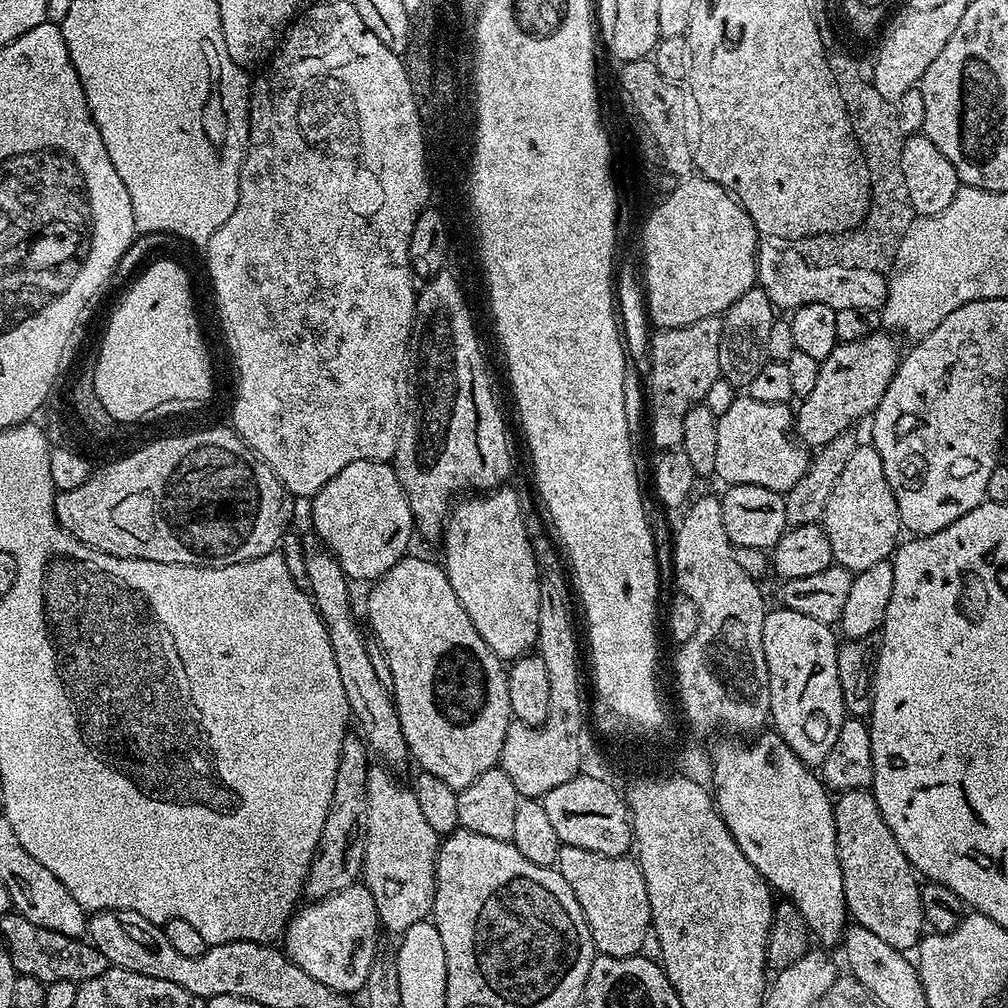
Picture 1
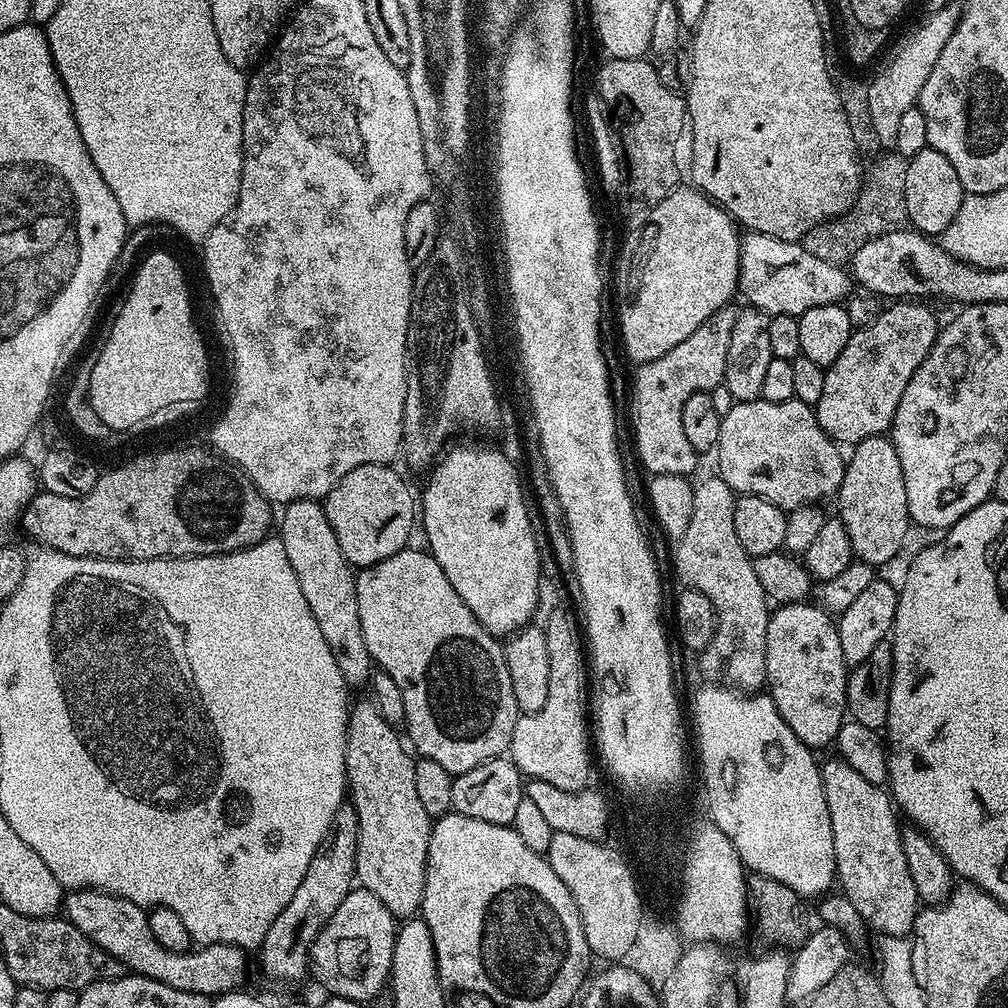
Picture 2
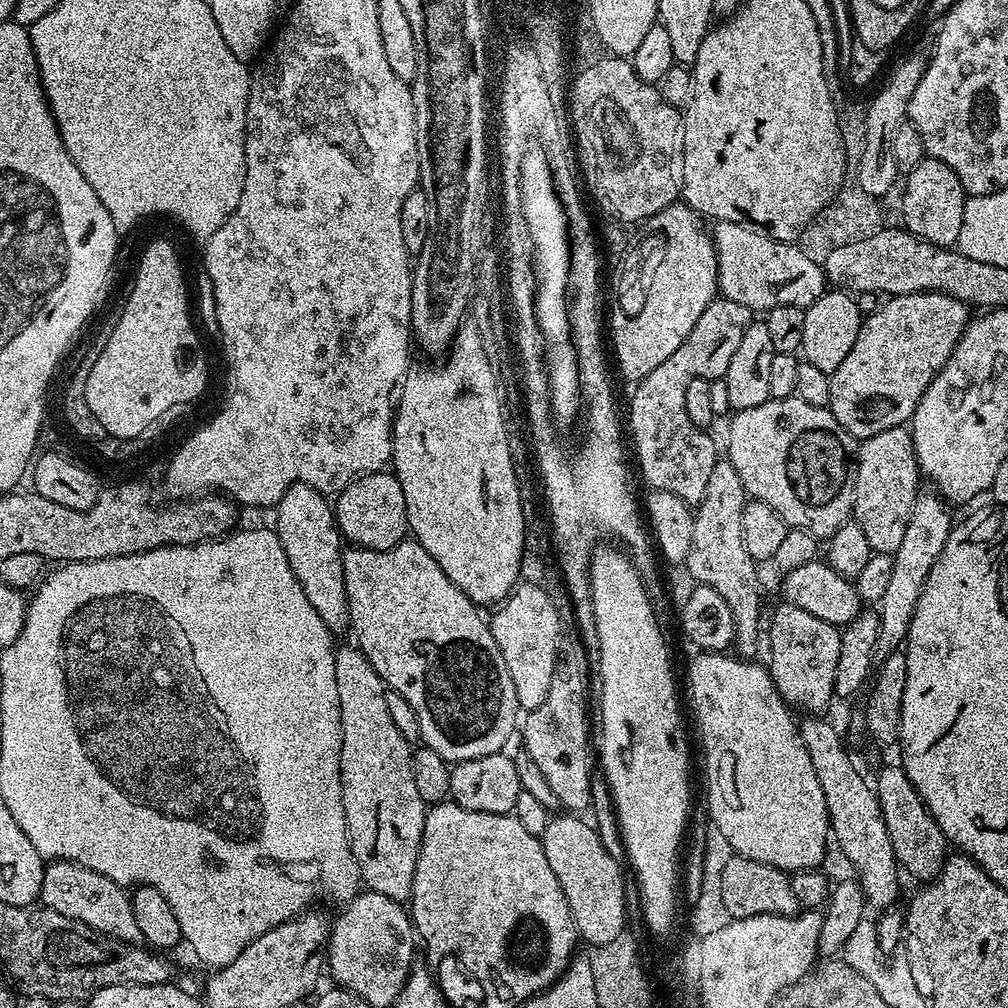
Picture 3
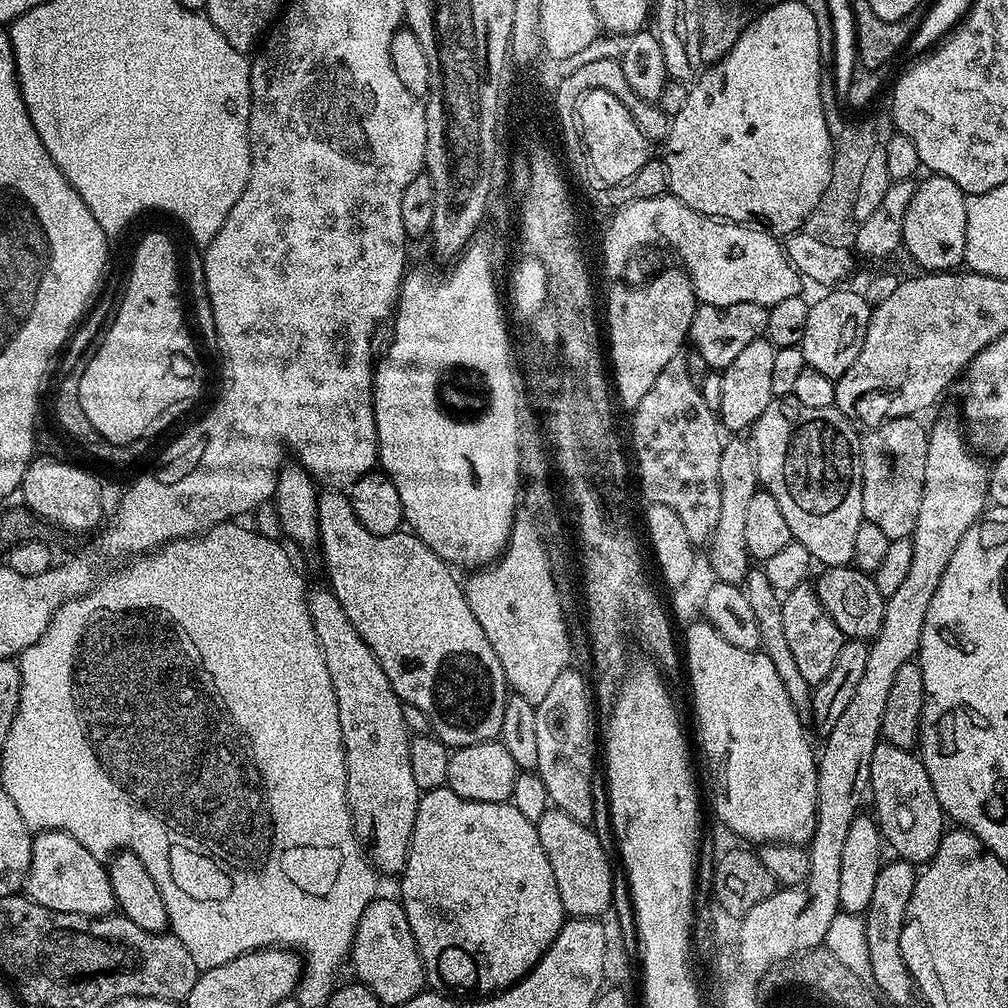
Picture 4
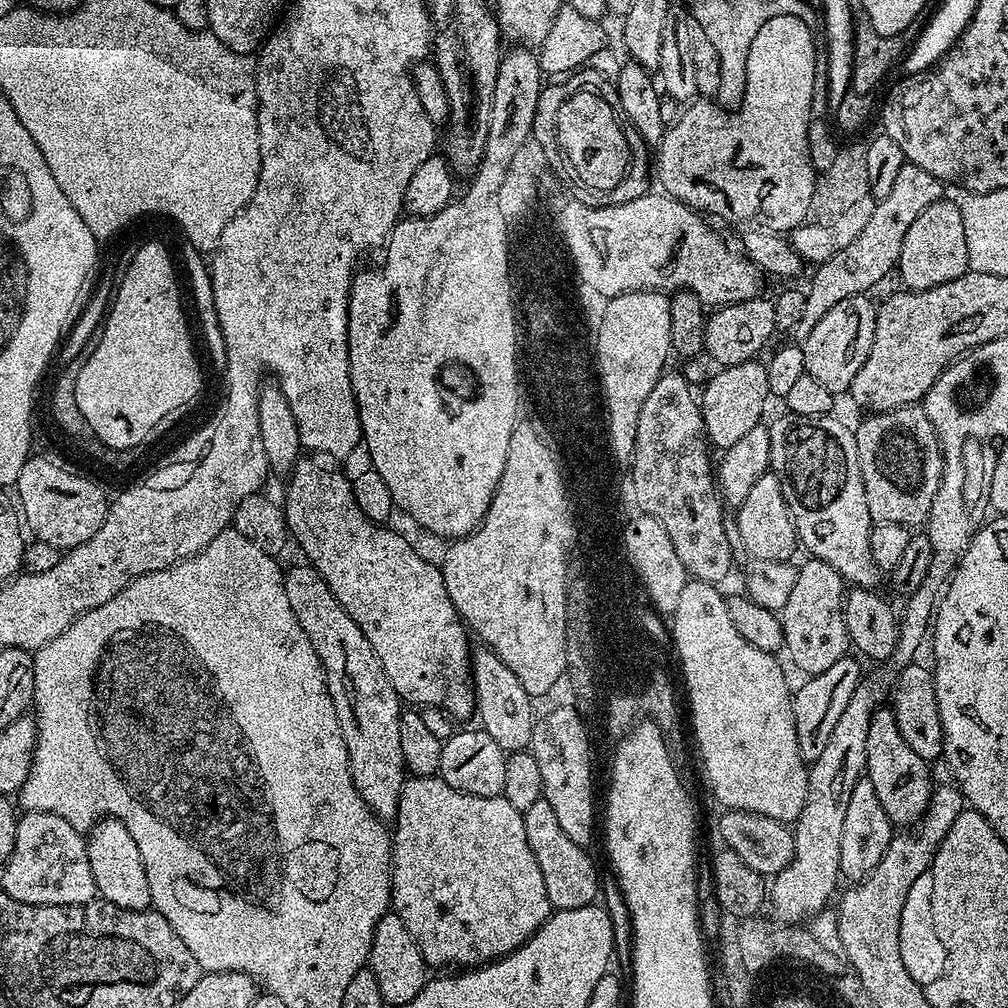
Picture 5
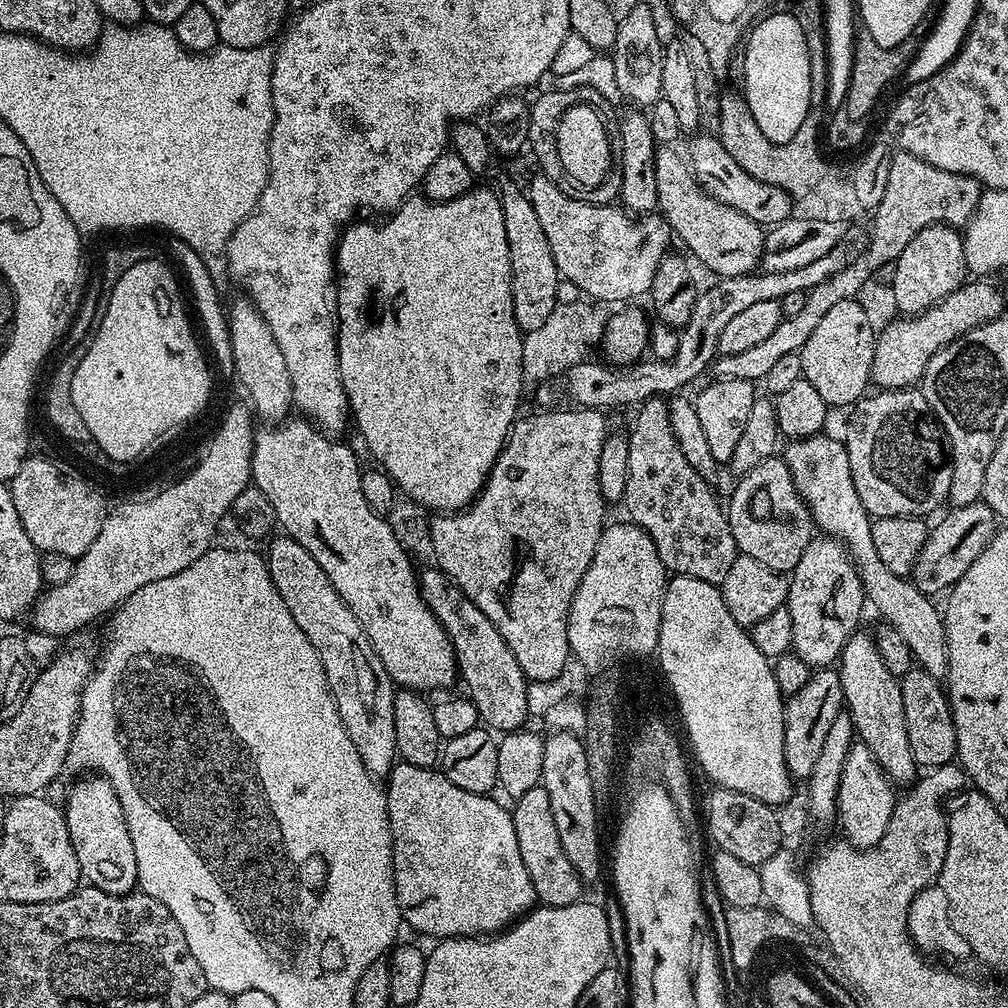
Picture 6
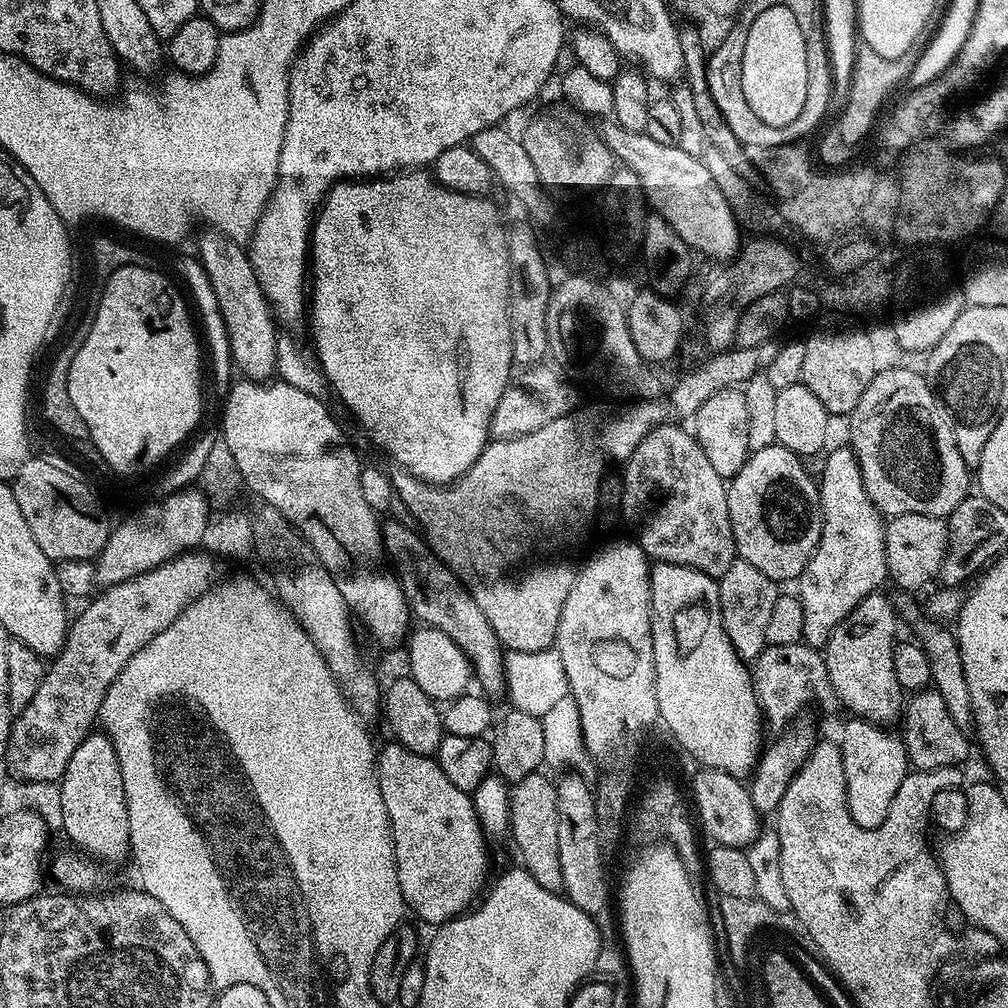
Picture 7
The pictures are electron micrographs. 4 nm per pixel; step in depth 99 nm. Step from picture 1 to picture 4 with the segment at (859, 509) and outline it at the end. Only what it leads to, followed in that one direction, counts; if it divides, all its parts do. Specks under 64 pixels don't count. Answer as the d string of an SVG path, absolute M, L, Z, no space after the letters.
M903 416L897 420L891 418L877 423L871 429L872 432L862 440L862 447L860 450L860 460L864 463L862 470L862 510L864 511L864 519L874 522L874 526L878 526L878 530L882 530L882 534L886 534L889 540L906 540L911 537L914 526L918 522L918 510L922 510L922 486L926 482L926 450L928 449L928 428L925 425L919 424L919 419L911 416Z

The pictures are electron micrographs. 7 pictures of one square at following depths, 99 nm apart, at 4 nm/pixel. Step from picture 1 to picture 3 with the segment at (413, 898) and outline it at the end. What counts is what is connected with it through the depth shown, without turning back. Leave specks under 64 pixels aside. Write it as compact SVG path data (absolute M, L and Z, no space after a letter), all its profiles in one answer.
M355 646L337 647L334 670L338 678L338 702L342 722L340 789L348 831L348 845L358 862L363 887L369 892L386 894L386 898L404 902L412 895L414 870L418 862L426 811L422 794L418 794L418 786L414 786L412 769L414 748L406 742L406 738L402 738L398 726L394 726L390 718L390 709L386 707L386 694L389 689L384 679L374 670L374 666L370 666L366 654L362 654Z

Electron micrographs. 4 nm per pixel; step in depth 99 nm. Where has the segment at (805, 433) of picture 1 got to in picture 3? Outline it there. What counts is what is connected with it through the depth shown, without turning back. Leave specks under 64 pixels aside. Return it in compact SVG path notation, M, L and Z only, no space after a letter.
M941 292L889 296L882 310L874 310L874 314L864 316L858 330L858 338L854 338L854 350L850 350L842 366L838 366L838 370L830 374L830 402L827 408L844 427L845 432L856 437L857 441L863 442L882 430L907 425L922 394L926 394L926 386L930 386L930 382L950 358L969 319L969 305Z

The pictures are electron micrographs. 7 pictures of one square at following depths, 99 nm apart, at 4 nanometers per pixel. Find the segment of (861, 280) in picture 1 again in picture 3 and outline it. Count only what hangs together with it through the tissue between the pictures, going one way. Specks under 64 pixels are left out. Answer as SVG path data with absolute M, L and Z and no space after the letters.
M721 220L711 229L712 242L716 246L716 282L718 292L725 300L742 302L742 306L751 308L753 313L766 314L774 306L798 306L805 309L826 291L824 269L816 264L811 255L795 243L775 240L763 230L746 224L735 224Z

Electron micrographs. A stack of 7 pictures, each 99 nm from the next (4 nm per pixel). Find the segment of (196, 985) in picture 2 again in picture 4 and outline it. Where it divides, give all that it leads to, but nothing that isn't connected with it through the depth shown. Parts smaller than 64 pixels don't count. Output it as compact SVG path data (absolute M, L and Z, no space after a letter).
M40 830L33 835L26 895L28 899L38 902L38 906L66 914L106 916L116 908L105 861L90 854L78 838L65 832Z

